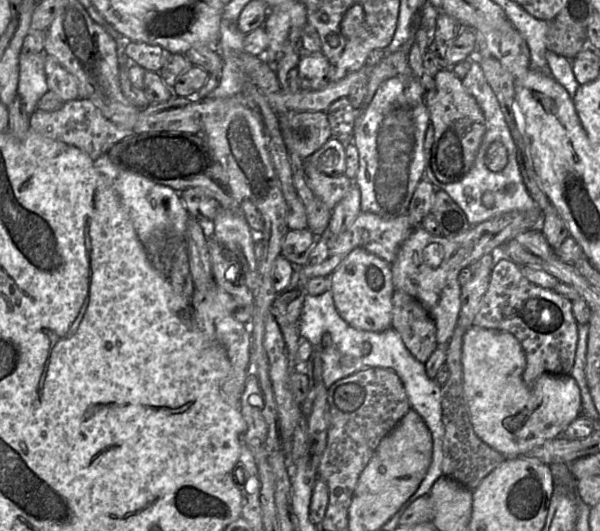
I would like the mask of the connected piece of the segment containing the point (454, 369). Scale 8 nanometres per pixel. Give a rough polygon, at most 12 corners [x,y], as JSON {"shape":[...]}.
{"shape":[[457,325],[441,390],[443,476],[474,490],[506,457],[475,434]]}

